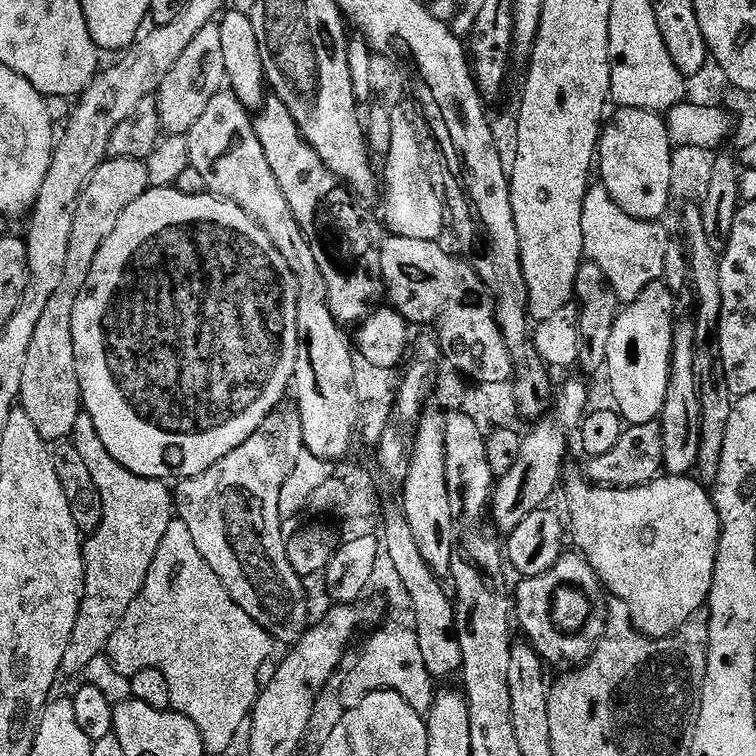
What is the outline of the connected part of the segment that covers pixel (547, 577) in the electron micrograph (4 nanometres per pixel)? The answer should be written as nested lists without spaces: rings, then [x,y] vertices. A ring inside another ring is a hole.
[[[568,550],[560,556],[551,570],[541,575],[523,577],[519,582],[517,588],[516,585],[514,588],[514,618],[519,631],[521,628],[527,635],[525,637],[529,644],[539,653],[541,659],[549,665],[558,666],[574,666],[585,662],[592,655],[595,644],[603,639],[610,615],[608,616],[604,610],[593,609],[588,623],[584,625],[581,632],[565,633],[556,627],[553,620],[553,598],[562,586],[578,587],[590,594],[601,591],[600,579],[590,566],[590,562],[577,551]],[[560,652],[570,652],[570,658]]]

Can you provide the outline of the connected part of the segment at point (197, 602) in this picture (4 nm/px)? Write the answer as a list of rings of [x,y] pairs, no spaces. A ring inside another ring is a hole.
[[[174,518],[170,526],[166,526],[166,534],[162,534],[158,554],[154,554],[142,590],[134,598],[130,610],[126,610],[118,630],[114,630],[114,638],[110,638],[106,655],[117,671],[129,678],[147,668],[160,670],[169,682],[171,707],[198,726],[204,751],[212,754],[226,751],[235,742],[240,727],[241,732],[245,727],[246,717],[258,695],[256,668],[271,658],[272,647],[272,635],[230,598],[218,574],[214,574],[202,554],[198,554],[198,546],[194,546],[186,522]]]

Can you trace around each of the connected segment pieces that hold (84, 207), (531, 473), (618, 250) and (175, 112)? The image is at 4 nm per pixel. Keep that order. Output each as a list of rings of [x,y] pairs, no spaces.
[[[111,157],[102,161],[98,170],[94,170],[78,198],[74,230],[70,230],[70,254],[66,258],[66,270],[62,274],[62,282],[58,282],[58,290],[54,290],[46,311],[42,313],[42,319],[38,321],[38,326],[34,326],[34,338],[30,338],[26,366],[22,366],[22,390],[18,404],[26,414],[30,414],[30,422],[34,422],[38,434],[42,434],[46,441],[67,441],[74,430],[74,422],[78,422],[78,414],[82,411],[72,337],[74,302],[90,274],[90,266],[98,250],[102,250],[102,242],[110,238],[110,233],[114,231],[114,226],[118,226],[118,218],[122,218],[126,206],[142,198],[149,187],[148,165],[145,161]]]
[[[568,380],[559,385],[551,405],[550,414],[535,421],[531,425],[528,436],[522,439],[522,451],[518,454],[518,462],[510,469],[510,474],[499,477],[492,489],[492,507],[490,520],[501,533],[507,534],[515,530],[518,522],[526,518],[526,514],[534,514],[534,510],[545,507],[548,499],[556,492],[560,484],[560,471],[564,468],[564,455],[568,452],[568,432],[575,433],[581,427],[588,408],[588,388],[580,380]]]
[[[602,186],[589,187],[582,206],[584,255],[591,263],[601,268],[602,274],[606,274],[616,299],[621,305],[634,302],[634,298],[638,298],[638,294],[642,294],[646,286],[665,279],[664,267],[668,264],[668,232],[662,225],[663,223],[654,220],[639,220],[628,216],[626,210],[622,210],[613,202],[605,188]]]
[[[219,23],[202,26],[198,35],[190,41],[190,46],[182,53],[182,58],[174,62],[174,70],[166,74],[160,91],[156,93],[160,127],[169,136],[187,136],[188,131],[202,118],[210,98],[214,98],[226,84],[226,62],[222,59],[222,30]]]

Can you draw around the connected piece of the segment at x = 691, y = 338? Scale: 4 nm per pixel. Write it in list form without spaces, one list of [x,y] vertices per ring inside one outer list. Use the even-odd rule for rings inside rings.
[[[677,323],[673,327],[670,382],[666,386],[666,402],[660,411],[658,423],[662,430],[664,472],[669,476],[689,475],[698,465],[700,449],[700,390],[696,382],[695,323]]]

